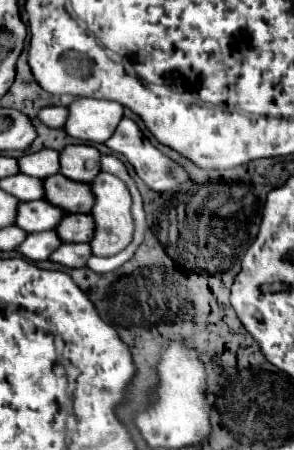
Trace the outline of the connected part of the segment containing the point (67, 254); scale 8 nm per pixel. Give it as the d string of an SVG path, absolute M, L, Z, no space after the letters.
M63 244L49 256L49 260L65 268L83 268L89 256L91 256L89 244Z

